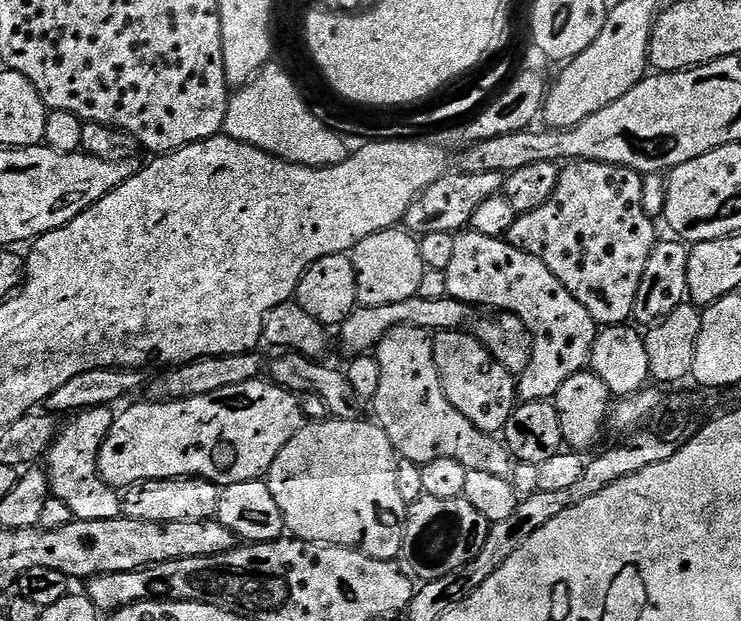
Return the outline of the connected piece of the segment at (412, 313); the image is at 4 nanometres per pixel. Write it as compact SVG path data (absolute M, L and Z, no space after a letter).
M415 295L406 298L406 302L390 302L390 306L357 306L352 315L339 325L338 332L348 354L362 356L371 353L390 330L403 327L421 328L429 334L460 330L473 319L472 312L473 305L463 304L461 300L455 300L450 295L442 298L422 298Z

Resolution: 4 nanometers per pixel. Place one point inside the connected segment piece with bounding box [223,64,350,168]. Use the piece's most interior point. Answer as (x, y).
(265, 113)

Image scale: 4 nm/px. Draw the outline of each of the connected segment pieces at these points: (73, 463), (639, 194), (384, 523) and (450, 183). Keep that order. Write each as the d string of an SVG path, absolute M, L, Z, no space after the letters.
M111 407L85 408L84 411L75 413L65 428L63 425L57 431L56 441L48 450L46 471L51 495L62 498L62 502L70 506L73 517L77 520L106 522L121 519L121 493L107 484L98 470L98 454L102 450L106 434L112 429L113 419Z
M574 160L560 168L560 177L554 194L538 210L517 215L506 239L518 250L534 254L538 262L546 262L546 270L586 306L597 325L628 324L633 319L634 298L638 298L638 286L642 274L646 274L646 262L658 242L657 221L647 216L643 209L644 176L633 168L617 164L603 164L593 160Z
M329 418L305 423L300 432L294 434L294 438L290 438L290 442L286 442L286 446L280 451L278 458L274 458L274 462L268 467L266 483L270 494L274 494L274 502L278 502L278 510L282 510L285 529L295 539L305 540L311 544L333 544L335 548L355 548L375 560L396 560L404 550L404 531L406 530L409 504L402 502L402 493L398 491L398 474L396 473L398 457L396 451L392 449L390 438L379 424L371 419L368 420L367 418L359 420Z
M457 171L456 176L445 174L438 182L426 186L426 190L406 210L402 224L407 231L417 237L439 232L459 233L467 229L478 206L491 196L501 195L505 173L487 172L486 174L466 174Z

